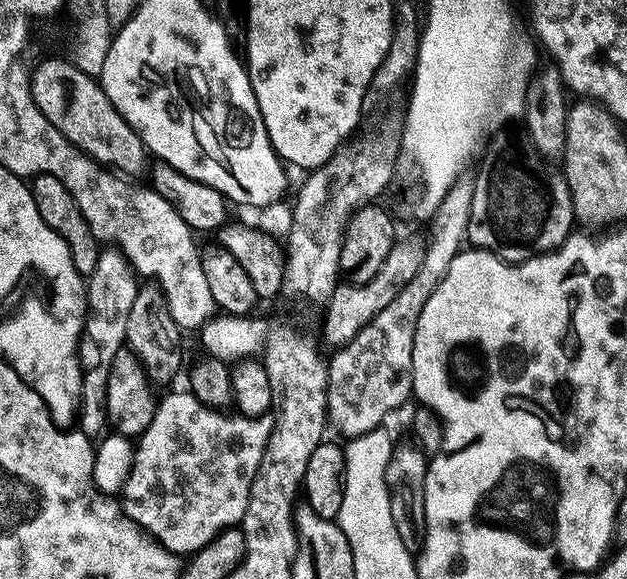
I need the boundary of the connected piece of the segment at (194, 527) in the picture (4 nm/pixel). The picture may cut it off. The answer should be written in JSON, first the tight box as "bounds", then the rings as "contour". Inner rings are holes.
{"bounds":[120,391,273,555],"contour":[[[188,391],[169,393],[158,400],[147,431],[135,441],[133,466],[120,498],[121,508],[150,537],[178,555],[192,555],[224,529],[240,526],[247,511],[251,483],[257,477],[253,465],[259,465],[263,459],[267,439],[273,430],[273,418],[269,415],[242,417],[236,411],[225,412],[229,411],[205,405]]]}

